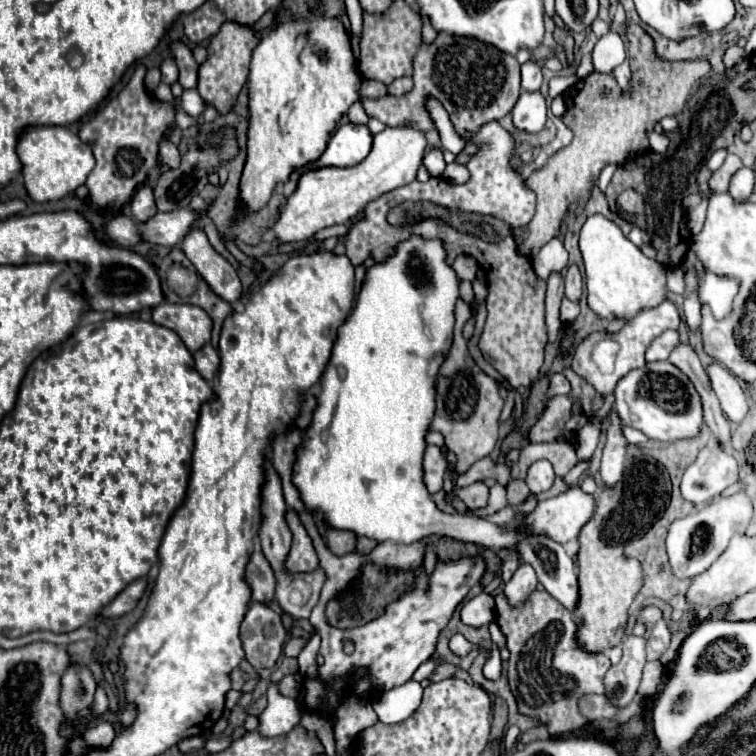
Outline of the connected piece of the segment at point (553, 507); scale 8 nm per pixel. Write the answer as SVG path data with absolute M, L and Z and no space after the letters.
M570 488L560 496L538 502L524 522L526 526L534 526L538 534L550 534L554 542L566 544L578 536L580 528L592 518L594 508L594 496L584 494L580 488Z

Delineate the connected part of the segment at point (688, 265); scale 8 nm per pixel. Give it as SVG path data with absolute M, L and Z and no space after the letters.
M694 250L686 252L686 258L682 260L680 268L684 272L692 270L698 278L696 282L696 294L700 304L708 304L714 318L722 320L730 314L732 310L732 302L738 294L738 282L734 282L732 278L722 278L718 274L710 274L702 262L698 262L698 256L694 254Z

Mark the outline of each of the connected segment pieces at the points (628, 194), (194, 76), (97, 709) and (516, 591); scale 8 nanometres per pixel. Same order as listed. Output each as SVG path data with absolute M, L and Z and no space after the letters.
M626 190L626 192L622 192L620 196L618 196L618 204L622 206L622 210L626 210L626 212L632 212L632 214L638 214L638 212L642 212L644 210L644 200L642 200L642 196L636 192L636 190Z
M174 44L172 52L180 68L178 82L182 84L182 88L196 88L198 86L198 62L194 60L192 52L184 44Z
M98 686L98 690L96 690L96 698L94 698L92 710L94 710L94 714L96 714L96 716L108 710L108 696L106 696L106 692L104 692L100 686Z
M520 564L520 568L514 572L512 580L504 584L504 594L508 596L510 604L520 604L526 600L526 596L538 586L538 578L532 566Z

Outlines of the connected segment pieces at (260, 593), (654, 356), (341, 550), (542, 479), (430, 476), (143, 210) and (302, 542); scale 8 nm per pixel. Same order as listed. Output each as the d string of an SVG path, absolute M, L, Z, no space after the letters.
M260 552L252 554L246 566L246 578L252 586L252 600L270 602L274 598L274 574L270 566L264 566L264 556Z
M666 330L646 350L646 362L656 362L656 360L666 360L672 348L678 344L678 332L676 330Z
M326 528L326 544L338 556L344 556L344 554L352 552L356 548L356 542L358 542L358 536L350 530Z
M538 460L528 468L528 476L526 476L526 484L530 488L532 494L540 494L552 488L554 484L554 470L552 464L548 460Z
M426 446L426 452L424 452L424 462L422 462L422 468L424 468L424 484L428 488L430 494L436 494L443 488L444 474L447 467L446 456L444 451L438 446Z
M140 186L136 196L132 198L132 214L138 222L148 222L154 214L156 214L156 206L154 206L154 196L152 190L148 186Z
M292 508L286 510L286 522L294 534L294 542L286 560L286 568L290 572L312 572L312 538L308 536L304 524L298 520Z

